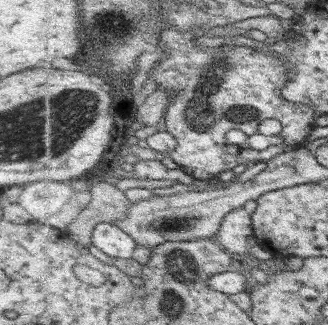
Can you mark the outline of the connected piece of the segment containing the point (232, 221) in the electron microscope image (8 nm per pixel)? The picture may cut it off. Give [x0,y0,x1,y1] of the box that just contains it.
[215,207,265,260]

